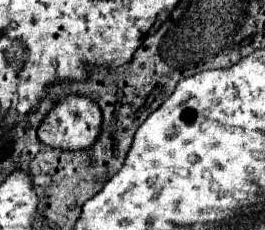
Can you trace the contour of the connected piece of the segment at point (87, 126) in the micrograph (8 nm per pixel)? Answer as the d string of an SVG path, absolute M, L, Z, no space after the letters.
M63 95L59 97L59 101L53 105L53 109L45 115L45 119L41 121L37 135L45 145L57 147L57 149L65 149L65 151L75 151L75 149L89 149L101 129L101 111L99 105L85 97L85 95Z

